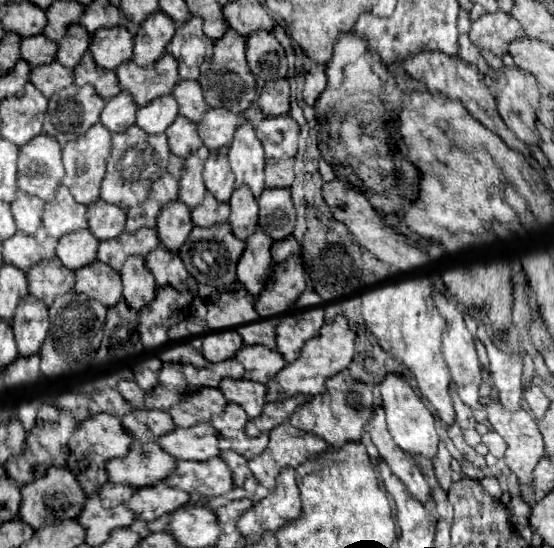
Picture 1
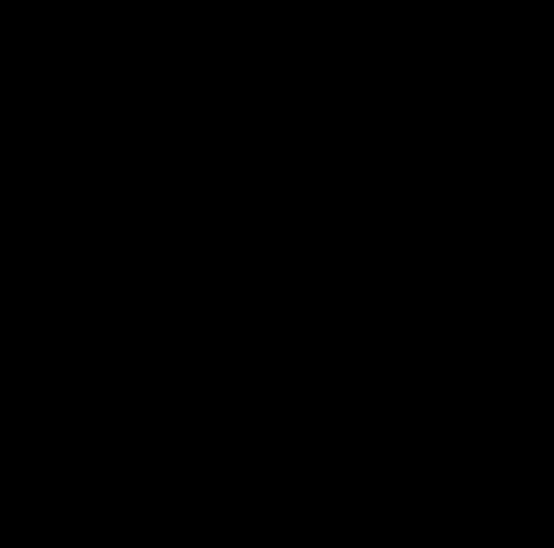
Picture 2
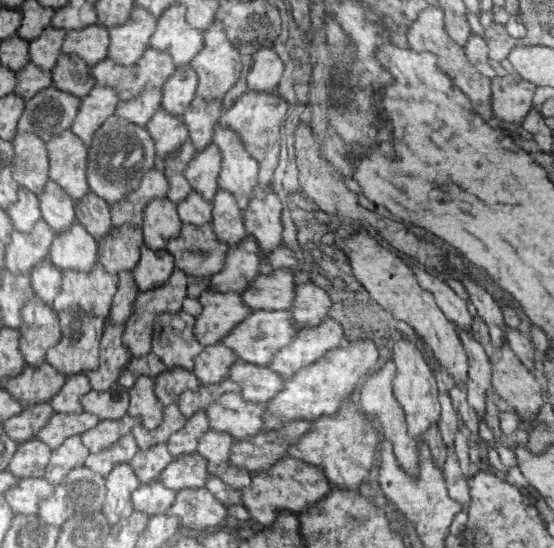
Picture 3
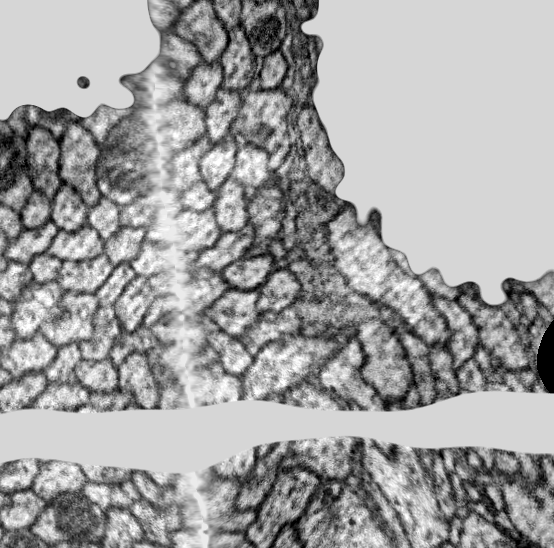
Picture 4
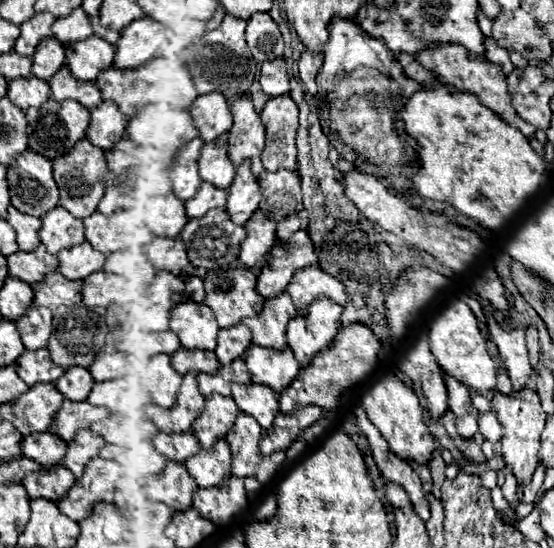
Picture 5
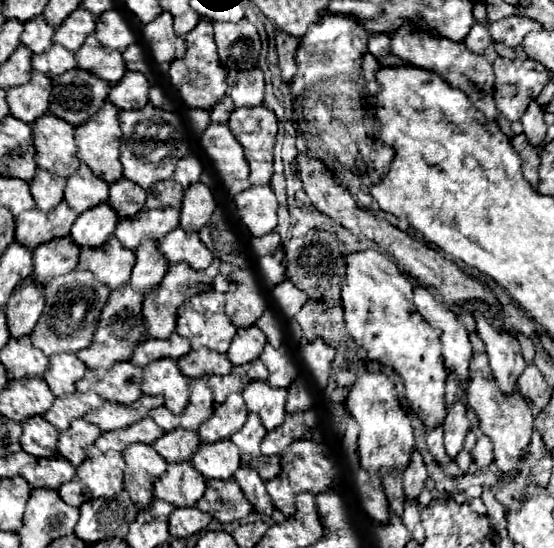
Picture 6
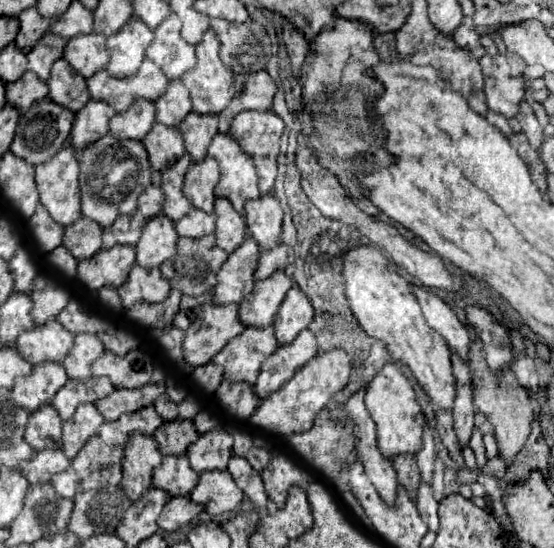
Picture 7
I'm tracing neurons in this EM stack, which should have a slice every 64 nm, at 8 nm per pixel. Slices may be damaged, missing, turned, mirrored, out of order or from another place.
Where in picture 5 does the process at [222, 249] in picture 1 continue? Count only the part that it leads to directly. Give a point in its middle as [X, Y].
[212, 240]

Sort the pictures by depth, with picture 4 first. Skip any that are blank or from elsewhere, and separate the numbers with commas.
4, 3, 7, 6, 1, 5

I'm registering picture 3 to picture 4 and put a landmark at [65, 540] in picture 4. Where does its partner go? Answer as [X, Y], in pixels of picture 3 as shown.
[71, 523]

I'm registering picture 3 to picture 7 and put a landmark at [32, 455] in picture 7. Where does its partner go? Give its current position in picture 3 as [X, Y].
[17, 479]

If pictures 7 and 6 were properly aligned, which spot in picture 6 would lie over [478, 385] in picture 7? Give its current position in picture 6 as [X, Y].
[475, 383]

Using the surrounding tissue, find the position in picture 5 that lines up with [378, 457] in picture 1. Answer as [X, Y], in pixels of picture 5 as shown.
[367, 455]

